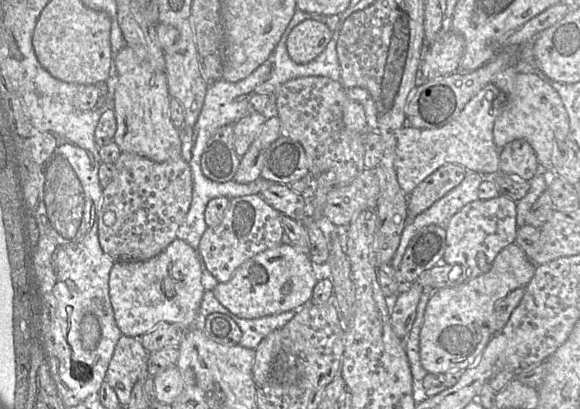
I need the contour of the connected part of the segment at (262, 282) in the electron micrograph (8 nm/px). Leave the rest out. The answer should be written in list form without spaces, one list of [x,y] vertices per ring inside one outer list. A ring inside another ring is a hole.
[[[280,244],[244,262],[229,281],[218,283],[213,293],[236,316],[256,319],[307,305],[315,285],[322,278],[321,266],[314,265],[308,254],[299,251],[292,244]]]

